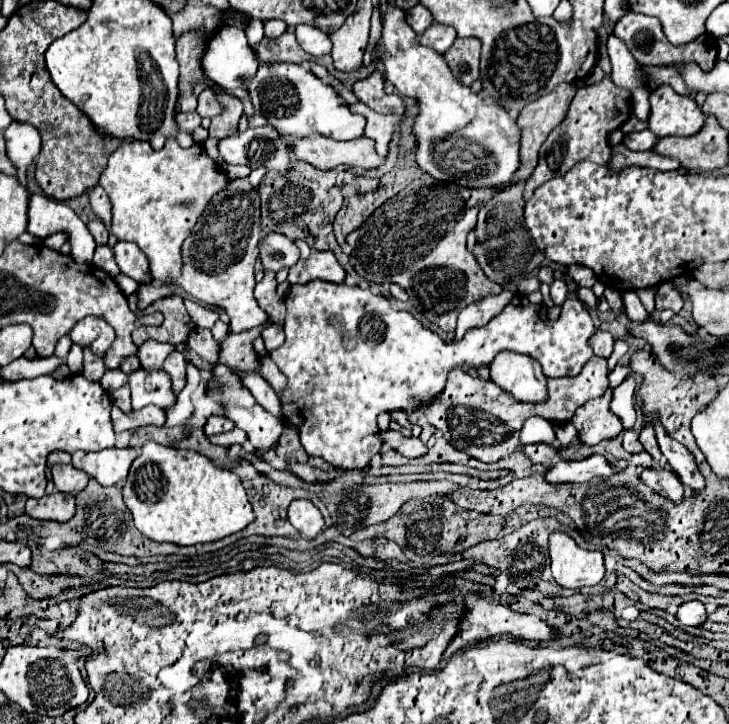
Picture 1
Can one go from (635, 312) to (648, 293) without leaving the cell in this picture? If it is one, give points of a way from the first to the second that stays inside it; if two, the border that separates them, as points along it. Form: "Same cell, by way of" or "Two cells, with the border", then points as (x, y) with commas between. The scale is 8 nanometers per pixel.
Two cells, with the border (636, 292), (638, 294), (638, 297), (640, 298), (640, 301), (642, 302), (642, 305), (646, 308), (646, 311), (651, 316)

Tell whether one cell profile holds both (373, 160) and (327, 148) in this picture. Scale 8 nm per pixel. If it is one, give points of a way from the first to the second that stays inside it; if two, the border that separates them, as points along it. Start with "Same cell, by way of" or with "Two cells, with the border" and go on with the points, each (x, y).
Same cell, by way of (351, 153)

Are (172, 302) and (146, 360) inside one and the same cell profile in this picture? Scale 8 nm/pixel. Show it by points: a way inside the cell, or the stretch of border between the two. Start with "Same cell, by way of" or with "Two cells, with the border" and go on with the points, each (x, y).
Two cells, with the border (138, 346), (140, 346), (144, 341), (147, 341), (148, 339), (155, 339), (156, 341), (172, 343), (172, 345), (175, 345)

